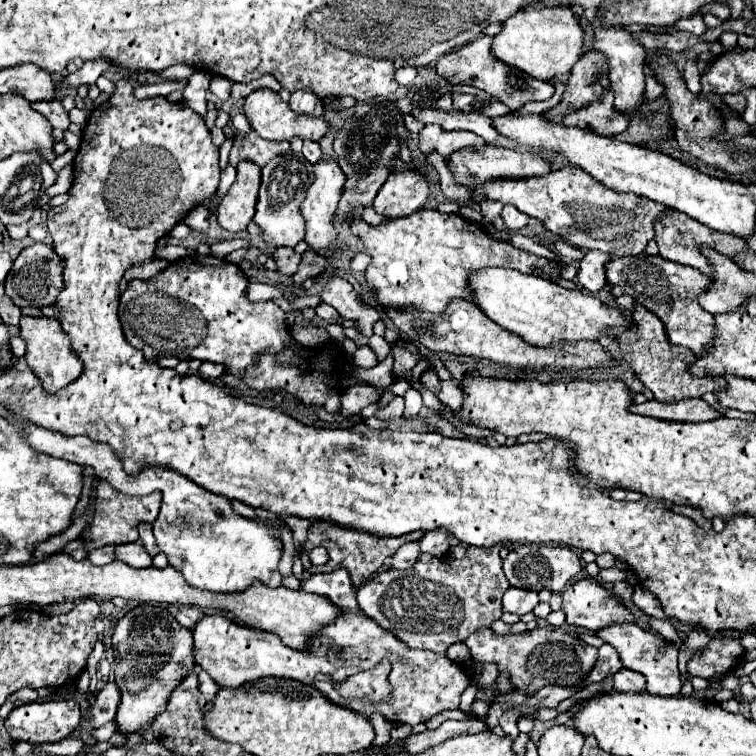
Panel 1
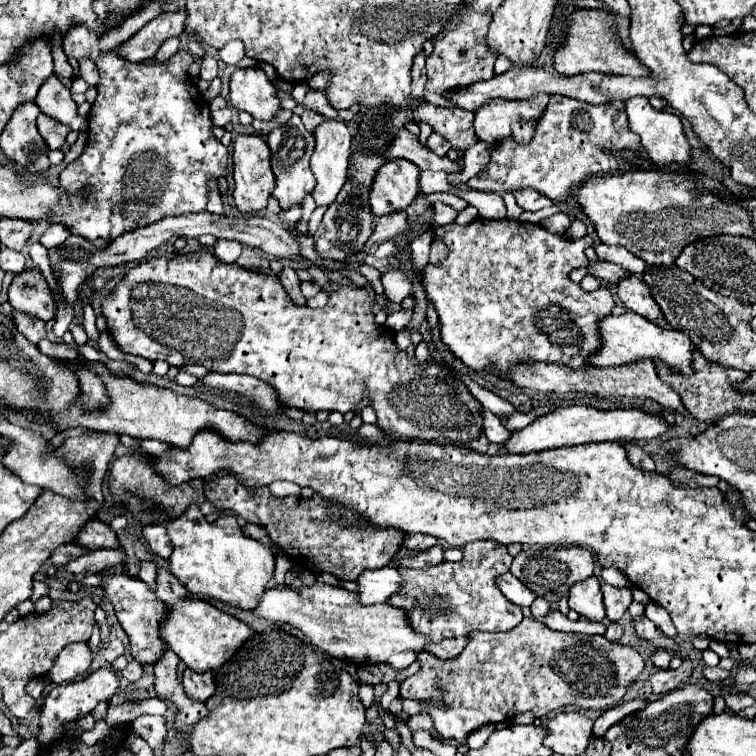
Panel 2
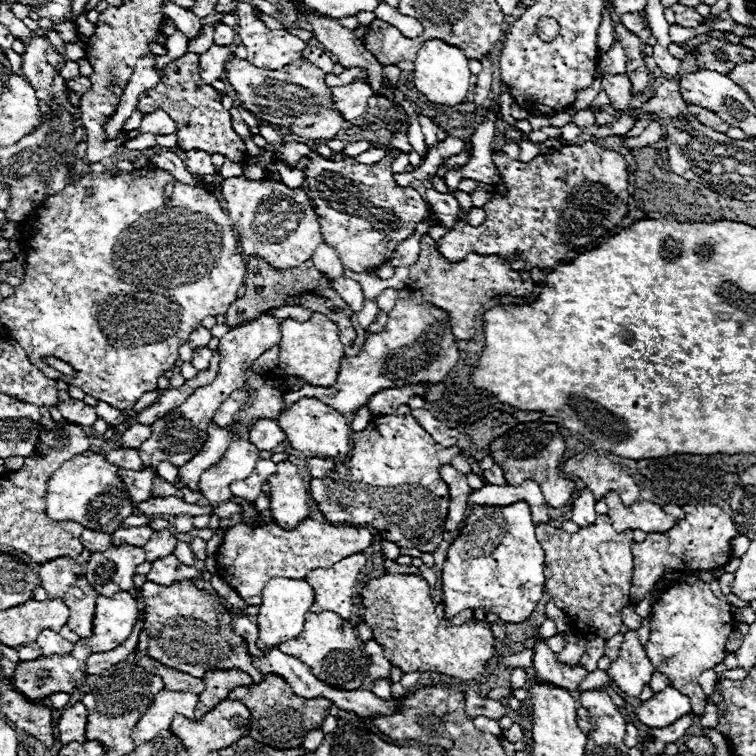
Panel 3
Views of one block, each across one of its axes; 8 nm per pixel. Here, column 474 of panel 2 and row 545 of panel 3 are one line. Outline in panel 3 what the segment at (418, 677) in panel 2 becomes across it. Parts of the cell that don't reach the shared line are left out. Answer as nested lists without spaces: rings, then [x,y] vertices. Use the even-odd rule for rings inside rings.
[[[688,504],[684,506],[686,518],[678,520],[676,526],[668,532],[650,532],[646,534],[644,542],[632,542],[632,556],[634,556],[634,572],[632,572],[632,586],[630,598],[634,604],[650,596],[656,582],[662,578],[666,568],[672,570],[716,570],[730,562],[732,548],[730,540],[738,534],[736,524],[724,514],[718,506],[712,504]]]

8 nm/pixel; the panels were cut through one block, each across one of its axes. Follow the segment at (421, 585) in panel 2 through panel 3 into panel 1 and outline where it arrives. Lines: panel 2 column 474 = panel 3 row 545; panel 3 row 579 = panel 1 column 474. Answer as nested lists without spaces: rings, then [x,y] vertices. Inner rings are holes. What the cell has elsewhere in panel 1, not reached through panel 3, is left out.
[[[507,544],[491,548],[468,546],[462,560],[420,554],[414,568],[388,568],[364,582],[358,588],[358,606],[408,648],[446,654],[452,644],[464,642],[478,628],[490,628],[494,620],[502,618],[502,594],[510,584],[502,572],[502,558],[498,554]]]

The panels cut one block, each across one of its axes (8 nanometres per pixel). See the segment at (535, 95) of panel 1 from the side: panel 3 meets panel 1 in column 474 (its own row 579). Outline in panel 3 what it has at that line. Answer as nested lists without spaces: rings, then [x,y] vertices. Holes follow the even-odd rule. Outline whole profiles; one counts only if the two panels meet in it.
[[[54,558],[38,566],[38,578],[40,586],[46,590],[50,598],[64,598],[66,606],[70,608],[70,618],[68,618],[68,628],[74,630],[80,638],[90,638],[94,630],[94,610],[96,610],[96,596],[98,592],[88,584],[82,566],[72,560],[72,558]]]

